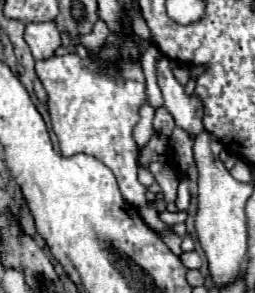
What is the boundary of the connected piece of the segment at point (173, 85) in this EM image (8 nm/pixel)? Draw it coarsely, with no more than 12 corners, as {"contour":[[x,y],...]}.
{"contour":[[156,62],[164,108],[192,136],[202,132],[202,104],[172,74],[172,62]]}

